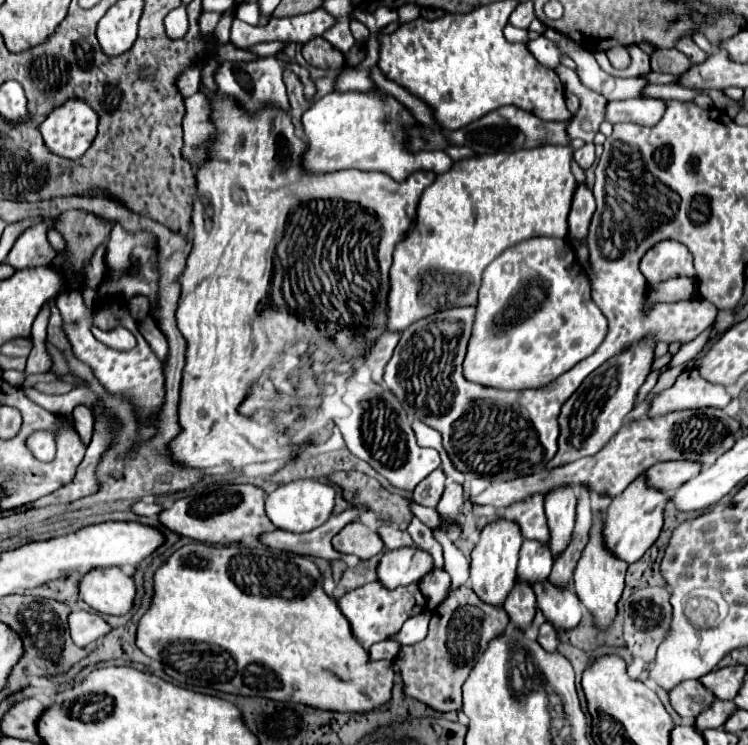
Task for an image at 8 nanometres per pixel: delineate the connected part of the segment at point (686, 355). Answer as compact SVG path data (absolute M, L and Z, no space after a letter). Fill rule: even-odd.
M712 326L708 327L708 329L703 331L690 343L683 345L679 349L679 351L672 357L667 367L672 368L694 360L704 348L708 340L708 335L710 334L710 331L712 331Z

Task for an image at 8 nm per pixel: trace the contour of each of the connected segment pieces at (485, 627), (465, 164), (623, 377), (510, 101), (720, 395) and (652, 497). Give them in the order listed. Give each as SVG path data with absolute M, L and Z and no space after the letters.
M460 587L454 591L440 607L434 609L430 619L430 631L424 641L416 645L400 647L394 659L394 669L402 675L404 695L432 707L434 711L448 713L460 711L462 707L462 685L478 661L480 653L488 643L508 627L508 615L500 607L482 603L470 587Z
M542 145L536 149L518 149L516 153L488 153L488 155L474 155L464 161L456 161L448 173L442 173L436 177L436 181L422 193L420 205L418 205L418 217L414 229L408 233L404 241L398 243L396 253L394 253L394 263L390 269L390 295L388 295L388 329L390 331L404 331L408 325L414 321L434 315L444 309L452 307L468 307L476 305L478 299L478 289L480 289L480 279L482 271L492 263L504 249L516 245L518 241L532 239L532 237L568 237L568 213L572 205L572 195L578 187L572 171L570 171L570 161L572 161L572 147L570 145Z
M646 339L640 341L640 345L632 345L622 355L612 357L582 381L580 389L576 389L576 393L572 393L572 397L562 405L558 453L552 461L548 461L548 469L552 469L552 465L566 465L568 461L598 453L620 431L626 415L634 407L634 397L638 389L650 373L652 359L654 343Z
M498 1L474 9L472 13L446 13L444 17L432 21L418 17L414 21L402 23L392 35L380 35L382 57L378 65L388 79L396 81L416 97L426 101L434 109L436 121L450 131L470 125L472 121L504 105L520 107L528 113L534 113L542 121L568 121L572 113L567 109L565 90L554 69L540 65L526 43L510 43L502 35L502 29L516 5L518 1Z
M696 367L684 369L676 383L660 393L650 411L648 417L658 417L670 411L682 411L682 409L702 409L702 407L726 407L732 401L732 397L726 393L722 385L708 383L700 377Z
M642 477L638 481L632 481L632 485L628 485L628 489L620 497L614 497L604 511L604 545L608 547L608 551L628 565L640 561L660 535L666 503L668 497L658 493L656 489L650 489Z

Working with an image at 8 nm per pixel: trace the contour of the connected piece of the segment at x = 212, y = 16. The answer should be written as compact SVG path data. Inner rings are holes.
M202 13L202 15L200 15L200 31L202 31L206 37L212 35L212 31L214 31L214 27L216 27L216 23L218 23L218 17L220 17L220 13Z

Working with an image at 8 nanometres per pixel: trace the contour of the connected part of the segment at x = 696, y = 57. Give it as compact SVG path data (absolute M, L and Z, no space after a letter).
M690 37L680 39L680 41L678 41L678 45L676 45L676 49L678 49L678 51L682 51L682 53L684 53L684 55L694 63L694 65L704 63L704 61L706 61L706 57L708 57L708 55L706 55L706 53L704 53L704 51L702 51L702 49L700 49L700 47L690 39Z

